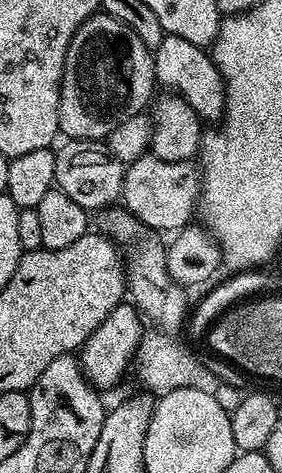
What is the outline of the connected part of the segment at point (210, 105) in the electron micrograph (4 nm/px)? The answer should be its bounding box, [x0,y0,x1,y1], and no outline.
[152,34,226,122]

